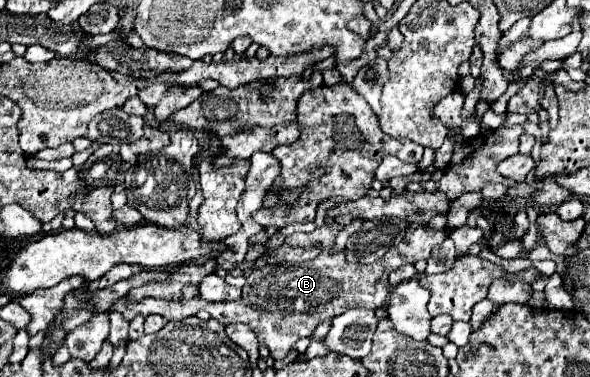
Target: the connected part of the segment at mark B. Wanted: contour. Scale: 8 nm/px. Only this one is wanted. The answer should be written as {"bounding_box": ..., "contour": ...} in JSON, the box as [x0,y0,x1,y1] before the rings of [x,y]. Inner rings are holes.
{"bounding_box":[106,223,446,359],"contour":[[[330,223],[330,225],[318,227],[312,233],[294,233],[286,237],[284,245],[320,247],[320,255],[314,261],[306,261],[306,263],[264,265],[260,269],[252,269],[252,273],[246,279],[246,285],[242,287],[240,301],[224,301],[224,303],[210,303],[204,299],[164,301],[164,299],[152,299],[152,297],[134,301],[132,297],[122,297],[106,313],[118,311],[126,321],[132,321],[138,315],[146,317],[152,313],[158,313],[168,321],[182,321],[190,315],[196,315],[198,311],[208,311],[210,317],[218,319],[222,325],[232,325],[232,323],[248,325],[258,335],[258,341],[268,347],[274,359],[284,359],[298,339],[310,337],[310,333],[314,331],[318,323],[332,319],[352,307],[376,309],[376,307],[382,307],[384,303],[388,305],[392,295],[388,275],[400,265],[416,263],[418,259],[428,259],[432,249],[446,239],[444,231],[430,231],[430,229],[418,227],[414,231],[408,231],[398,245],[390,247],[386,257],[378,259],[372,265],[364,265],[364,263],[348,263],[344,249],[340,253],[332,253],[336,235],[340,231],[342,231],[342,225]]]}

